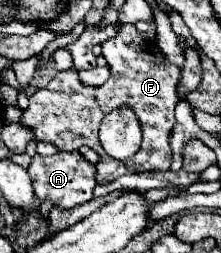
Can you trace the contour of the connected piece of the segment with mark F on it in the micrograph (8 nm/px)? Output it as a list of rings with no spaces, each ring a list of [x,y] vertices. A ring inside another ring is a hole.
[[[120,24],[120,30],[114,38],[104,42],[104,58],[110,64],[110,78],[104,86],[84,86],[80,82],[78,72],[64,70],[58,72],[46,88],[40,88],[30,96],[30,106],[24,110],[20,122],[30,126],[36,134],[36,140],[52,142],[60,150],[78,150],[80,146],[90,146],[100,154],[98,184],[108,184],[122,174],[128,172],[162,172],[170,168],[172,150],[170,150],[170,132],[174,126],[174,108],[178,104],[178,82],[180,70],[170,64],[160,48],[154,42],[140,38],[132,24]],[[120,106],[132,106],[142,124],[142,148],[136,158],[144,158],[138,162],[144,170],[136,170],[134,162],[120,162],[114,158],[104,158],[104,148],[98,142],[98,124],[100,120]]]

